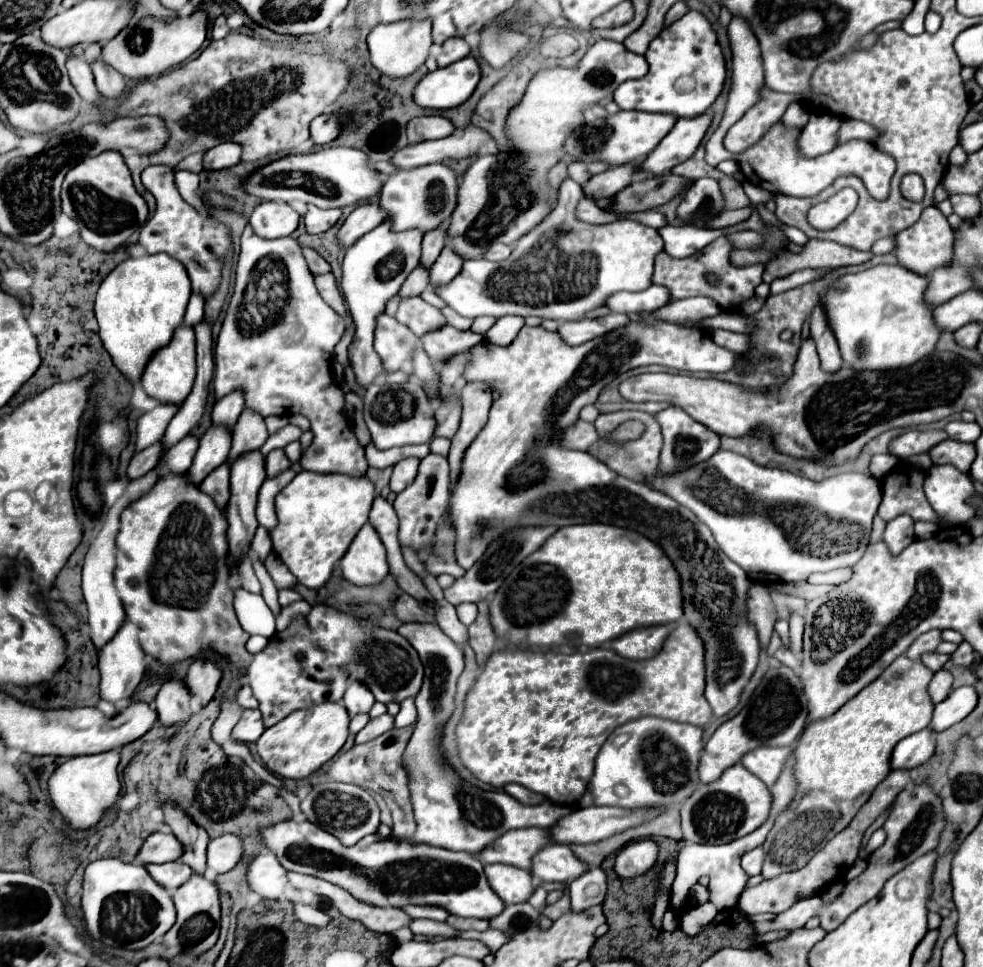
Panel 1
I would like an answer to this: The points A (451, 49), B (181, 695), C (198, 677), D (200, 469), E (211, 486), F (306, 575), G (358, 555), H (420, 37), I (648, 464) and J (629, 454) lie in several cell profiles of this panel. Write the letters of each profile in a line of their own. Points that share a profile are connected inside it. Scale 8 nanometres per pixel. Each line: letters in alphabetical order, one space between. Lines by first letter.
A
B
C
D
E
F
G
H
I J

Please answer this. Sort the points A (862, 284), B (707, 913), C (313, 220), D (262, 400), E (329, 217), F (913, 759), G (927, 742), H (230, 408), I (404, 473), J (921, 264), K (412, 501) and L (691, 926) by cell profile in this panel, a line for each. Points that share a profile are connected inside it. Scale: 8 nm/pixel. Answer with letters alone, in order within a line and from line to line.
A
B L
C E
D
F G
H
I
J
K

